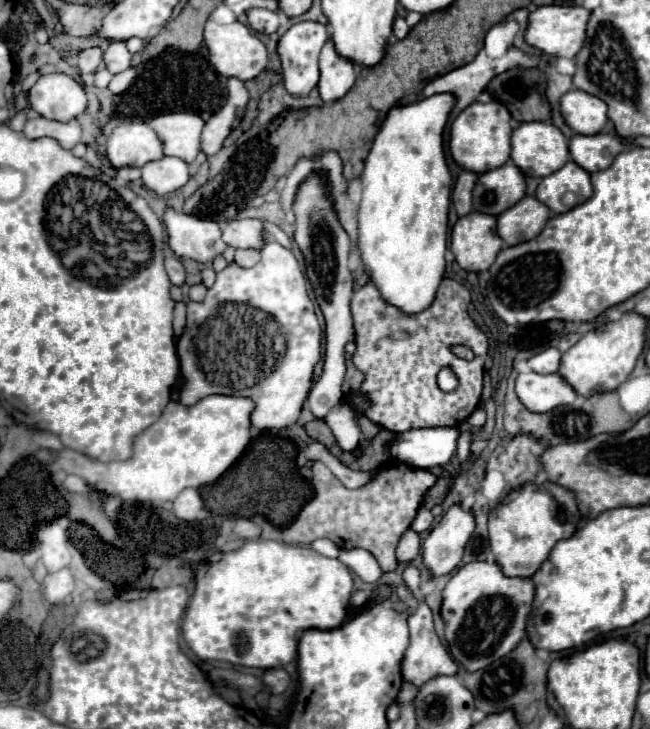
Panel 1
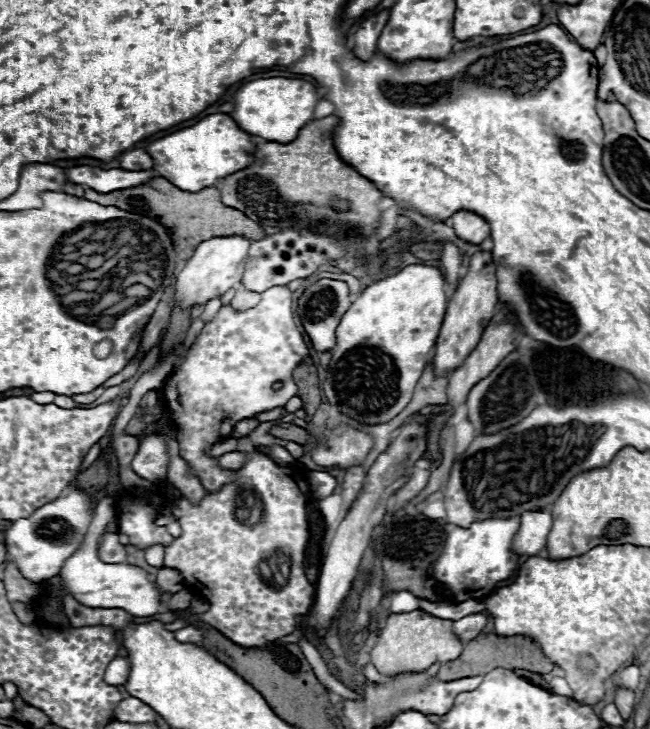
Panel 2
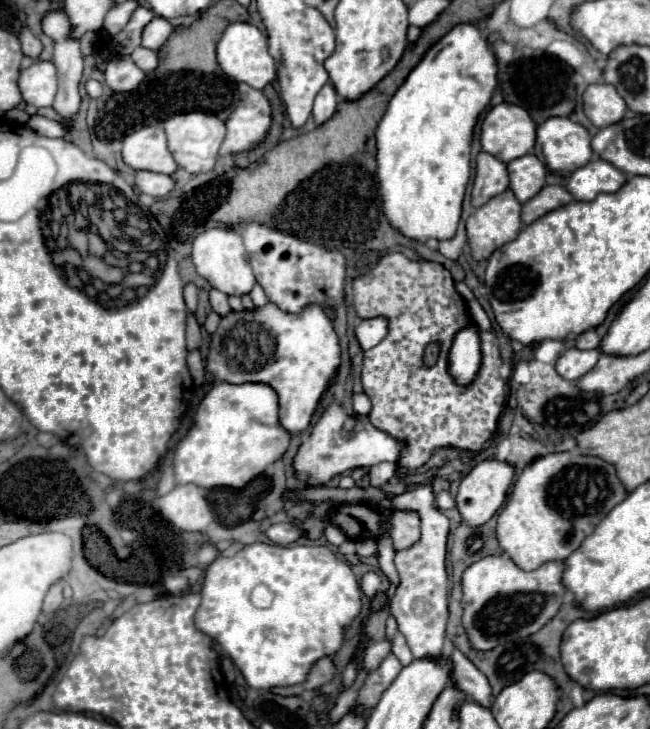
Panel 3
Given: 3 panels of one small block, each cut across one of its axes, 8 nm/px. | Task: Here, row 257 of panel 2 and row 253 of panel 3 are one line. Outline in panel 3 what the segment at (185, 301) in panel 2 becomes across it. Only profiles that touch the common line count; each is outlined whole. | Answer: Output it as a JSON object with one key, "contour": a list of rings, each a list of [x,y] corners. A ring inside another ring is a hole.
{"contour":[[[212,228],[202,232],[192,246],[192,262],[200,276],[204,276],[212,288],[228,294],[228,296],[244,296],[250,294],[250,290],[256,284],[256,278],[252,274],[244,240],[238,232],[232,228]]]}

